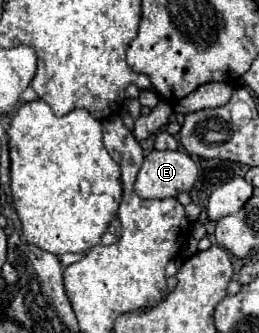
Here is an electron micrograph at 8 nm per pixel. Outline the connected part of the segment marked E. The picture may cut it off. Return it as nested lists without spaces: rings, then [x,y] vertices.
[[[152,150],[136,176],[134,190],[140,198],[170,198],[186,192],[198,180],[198,166],[186,152]]]

